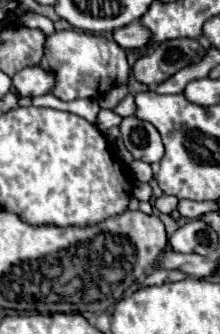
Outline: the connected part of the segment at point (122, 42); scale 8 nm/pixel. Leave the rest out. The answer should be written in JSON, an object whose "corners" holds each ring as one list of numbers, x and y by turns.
{"corners":[[137,22,129,24,129,28,119,28,117,32,113,32,113,38,121,48,143,48,151,42,151,30]]}

